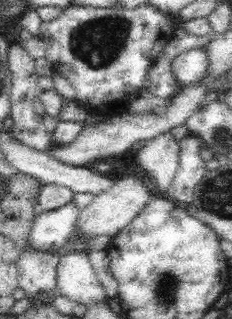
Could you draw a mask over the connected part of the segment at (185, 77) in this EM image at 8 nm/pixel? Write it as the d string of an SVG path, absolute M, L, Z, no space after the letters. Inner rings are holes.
M206 48L204 50L190 49L172 59L172 73L182 86L200 81L207 68Z

